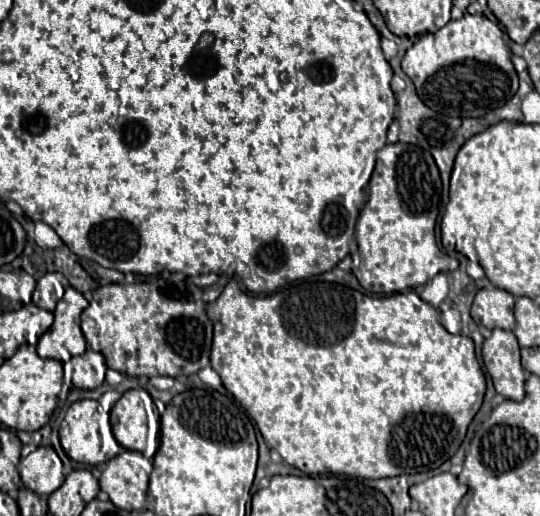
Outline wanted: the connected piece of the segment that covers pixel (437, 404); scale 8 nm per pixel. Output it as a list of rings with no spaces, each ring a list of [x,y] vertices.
[[[232,279],[228,281],[220,297],[214,303],[208,303],[206,311],[210,321],[214,323],[214,343],[210,355],[212,369],[220,375],[224,387],[234,395],[234,399],[244,407],[247,415],[258,425],[258,431],[262,433],[266,445],[270,449],[276,449],[288,465],[300,469],[310,477],[350,475],[362,479],[382,479],[382,477],[394,477],[404,473],[424,473],[424,471],[438,469],[460,447],[466,429],[484,399],[486,379],[476,361],[472,339],[469,335],[448,333],[438,321],[440,311],[420,299],[415,291],[372,297],[338,283],[306,279],[306,281],[294,281],[272,295],[254,297],[242,293],[238,283]]]

